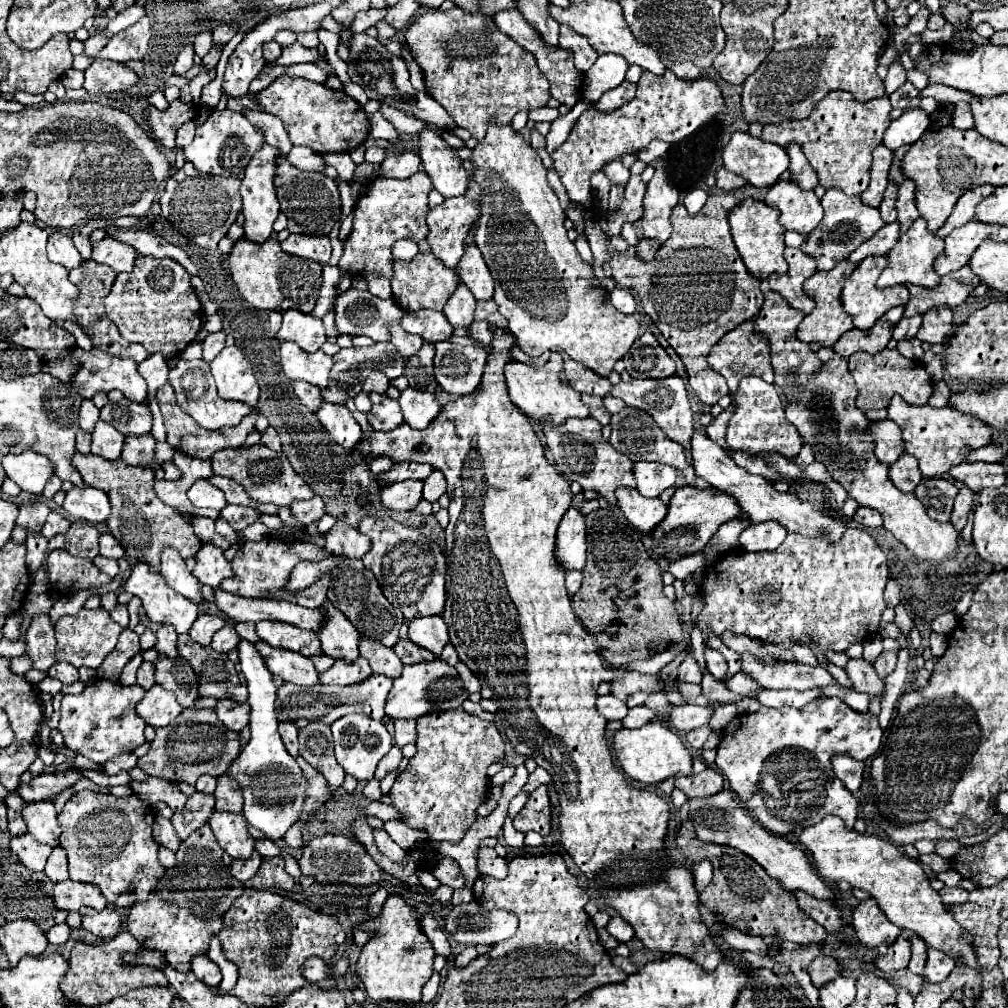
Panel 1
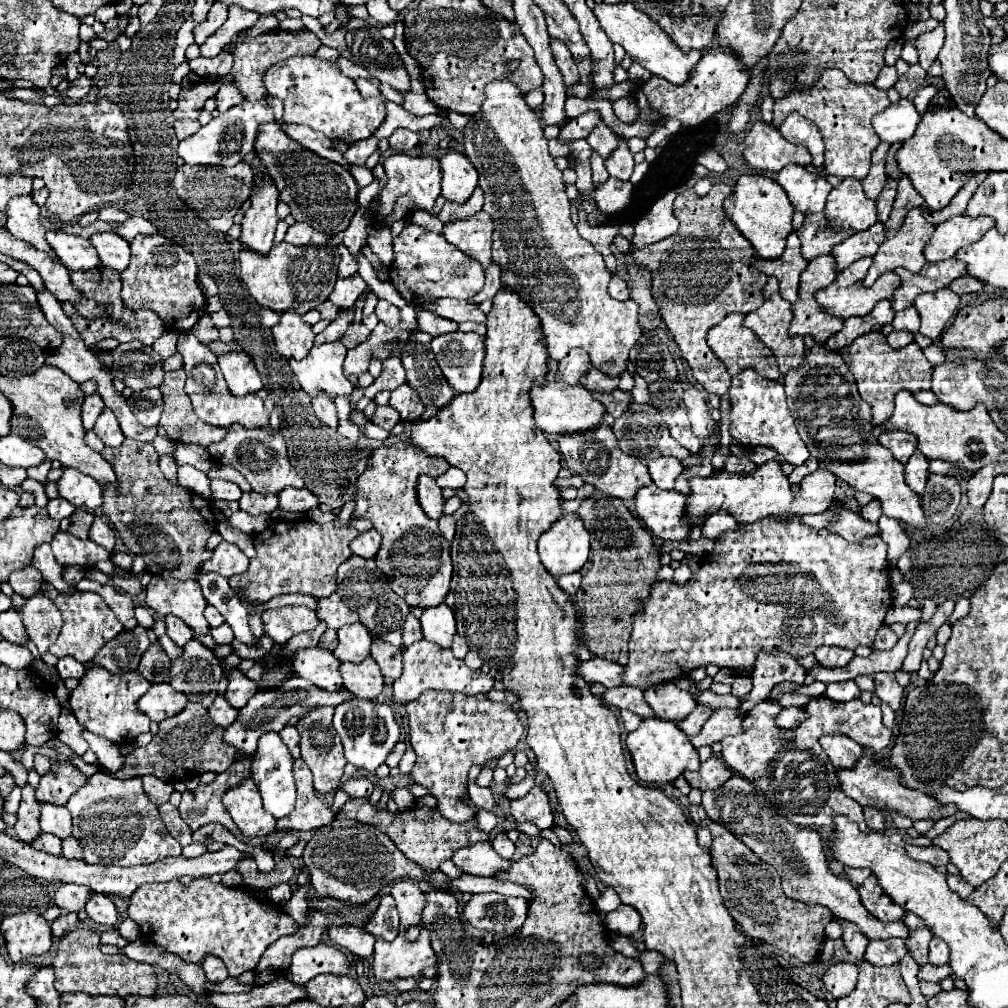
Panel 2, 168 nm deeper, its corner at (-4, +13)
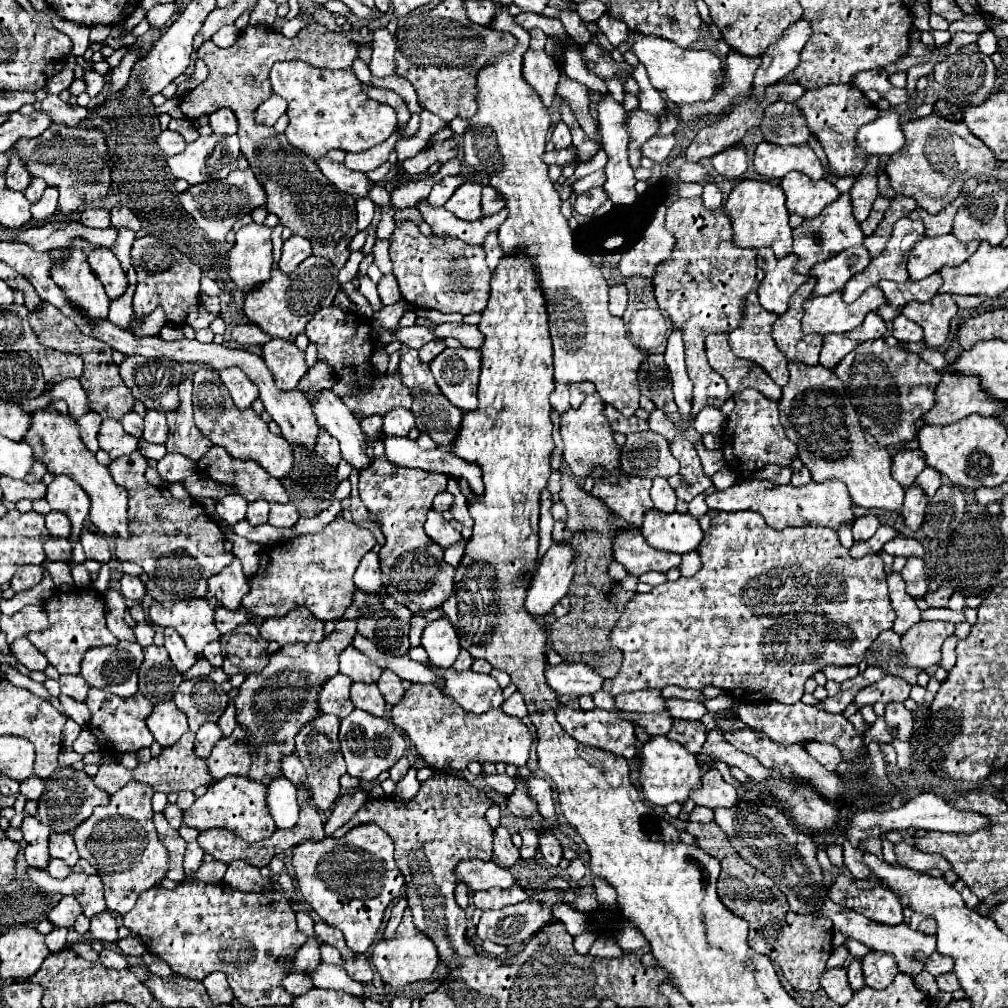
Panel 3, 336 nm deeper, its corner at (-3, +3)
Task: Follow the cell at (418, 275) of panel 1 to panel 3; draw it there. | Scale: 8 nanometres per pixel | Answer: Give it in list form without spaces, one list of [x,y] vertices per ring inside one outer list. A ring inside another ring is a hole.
[[[404,220],[396,224],[390,236],[390,258],[402,298],[412,306],[446,314],[474,314],[486,308],[492,272],[488,270],[482,246],[472,246],[450,236],[424,236],[414,222]]]

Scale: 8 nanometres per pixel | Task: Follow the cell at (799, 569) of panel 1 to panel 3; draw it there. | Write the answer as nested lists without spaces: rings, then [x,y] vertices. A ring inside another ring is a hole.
[[[742,510],[742,512],[718,512],[710,520],[710,532],[704,536],[702,544],[696,550],[702,560],[700,572],[696,572],[692,578],[680,578],[676,582],[664,582],[656,586],[648,594],[634,594],[632,600],[628,600],[620,620],[616,622],[614,630],[610,632],[610,644],[612,648],[622,652],[622,668],[612,680],[604,680],[602,690],[616,696],[620,692],[634,692],[644,688],[656,688],[662,690],[668,684],[680,686],[680,688],[692,688],[702,690],[706,686],[718,686],[724,692],[728,692],[738,702],[762,702],[762,700],[776,700],[782,704],[796,704],[804,694],[804,682],[814,676],[824,666],[852,666],[864,660],[864,652],[868,646],[880,636],[880,632],[890,630],[896,612],[888,598],[888,586],[886,586],[886,572],[884,562],[878,554],[864,556],[860,560],[850,558],[848,550],[840,544],[838,534],[834,530],[822,528],[822,526],[802,526],[802,528],[782,528],[774,530],[766,526],[764,518],[758,512]]]

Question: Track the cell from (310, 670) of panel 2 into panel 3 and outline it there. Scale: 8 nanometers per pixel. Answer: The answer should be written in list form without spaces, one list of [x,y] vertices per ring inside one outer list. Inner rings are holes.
[[[336,674],[334,678],[330,678],[324,690],[320,690],[322,712],[336,714],[340,720],[346,718],[354,710],[354,704],[350,700],[350,686],[352,686],[352,680],[344,674]]]

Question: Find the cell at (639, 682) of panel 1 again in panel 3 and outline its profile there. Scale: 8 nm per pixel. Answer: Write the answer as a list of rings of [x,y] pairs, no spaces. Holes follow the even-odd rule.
[[[546,664],[544,676],[548,686],[556,694],[568,696],[582,696],[582,694],[596,694],[602,688],[604,678],[598,676],[586,664]]]

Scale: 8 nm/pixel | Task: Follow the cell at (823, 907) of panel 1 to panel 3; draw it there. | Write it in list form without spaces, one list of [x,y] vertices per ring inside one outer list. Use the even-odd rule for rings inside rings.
[[[858,958],[848,968],[848,982],[850,982],[850,988],[854,992],[858,992],[858,990],[862,990],[866,986],[864,978],[862,978],[862,970],[860,970],[860,960]]]

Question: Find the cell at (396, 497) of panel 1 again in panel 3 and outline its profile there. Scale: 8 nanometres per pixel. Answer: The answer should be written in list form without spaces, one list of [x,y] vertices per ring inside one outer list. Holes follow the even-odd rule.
[[[430,510],[430,512],[428,512],[428,520],[426,520],[424,528],[426,528],[426,534],[428,534],[438,546],[442,546],[444,550],[450,548],[450,546],[454,546],[454,544],[458,544],[458,542],[462,540],[460,532],[456,532],[456,530],[450,526],[450,522],[446,522],[446,520],[442,518],[442,514],[436,512],[436,510]]]

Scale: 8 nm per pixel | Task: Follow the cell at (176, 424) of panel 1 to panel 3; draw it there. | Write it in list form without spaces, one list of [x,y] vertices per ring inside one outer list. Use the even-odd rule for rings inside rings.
[[[192,380],[180,384],[180,402],[182,404],[176,414],[166,414],[170,426],[166,450],[178,452],[196,462],[204,454],[204,450],[212,446],[212,442],[208,442],[204,434],[200,434],[192,420]]]

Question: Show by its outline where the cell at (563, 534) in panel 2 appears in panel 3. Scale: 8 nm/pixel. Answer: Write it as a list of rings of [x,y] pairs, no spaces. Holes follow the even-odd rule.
[[[552,544],[528,586],[524,608],[532,616],[546,616],[570,588],[574,578],[574,550],[570,544]]]

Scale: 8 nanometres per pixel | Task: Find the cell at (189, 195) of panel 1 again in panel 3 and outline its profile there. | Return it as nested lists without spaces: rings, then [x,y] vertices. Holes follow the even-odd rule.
[[[234,170],[224,178],[224,182],[204,182],[204,186],[190,186],[186,192],[180,194],[180,204],[196,222],[200,222],[200,230],[212,238],[212,242],[226,242],[226,234],[232,230],[234,222],[248,214],[248,210],[254,210],[258,206],[266,204],[266,192],[264,186],[256,180],[254,172],[248,170]]]

